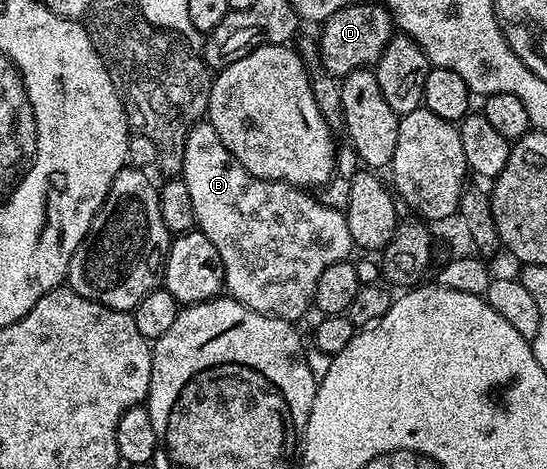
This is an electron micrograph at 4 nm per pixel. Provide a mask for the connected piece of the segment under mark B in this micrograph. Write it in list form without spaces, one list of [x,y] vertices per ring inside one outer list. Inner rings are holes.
[[[199,122],[187,131],[186,145],[182,151],[182,171],[180,173],[180,179],[188,186],[188,194],[192,197],[194,223],[197,231],[206,235],[208,242],[212,242],[212,246],[216,246],[216,250],[220,254],[220,262],[224,262],[225,291],[233,299],[239,300],[244,306],[248,306],[260,314],[275,316],[281,320],[298,322],[298,319],[306,311],[311,311],[314,303],[316,282],[320,282],[320,274],[324,274],[324,270],[328,270],[328,266],[332,266],[341,260],[346,260],[349,257],[349,252],[352,252],[345,212],[337,212],[328,206],[324,206],[319,202],[317,195],[311,194],[309,191],[301,188],[296,188],[292,184],[285,184],[279,180],[261,180],[252,174],[248,174],[248,170],[244,170],[244,166],[240,166],[240,162],[236,162],[234,155],[227,150],[224,142],[220,142],[216,130],[208,122]]]

